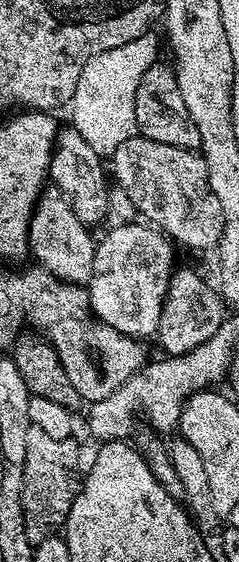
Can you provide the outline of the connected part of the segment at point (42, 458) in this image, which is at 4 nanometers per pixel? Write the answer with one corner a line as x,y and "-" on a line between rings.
31,427
28,431
27,458
23,465
23,519
28,541
34,546
54,535
64,525
75,502
83,480
77,476
81,452
76,439
51,438
43,430

